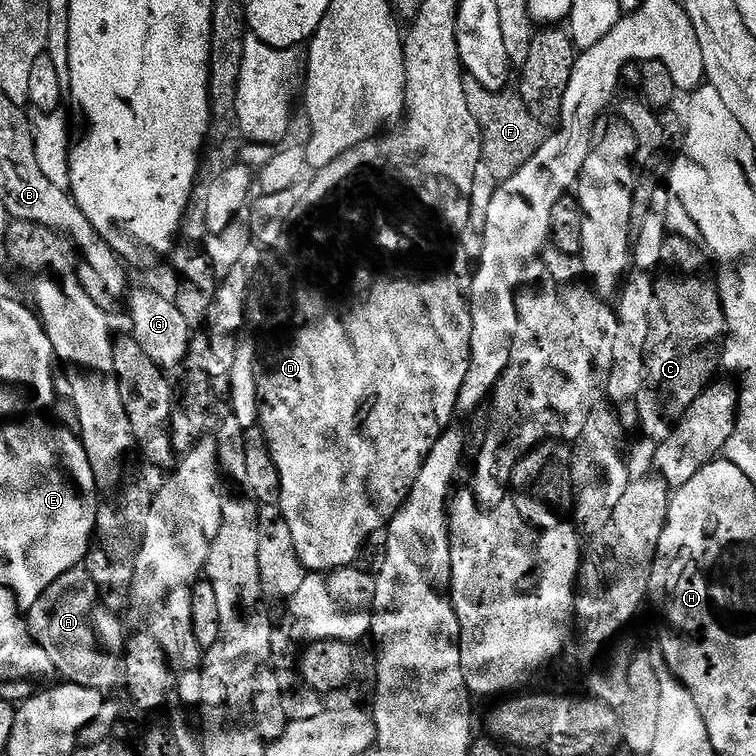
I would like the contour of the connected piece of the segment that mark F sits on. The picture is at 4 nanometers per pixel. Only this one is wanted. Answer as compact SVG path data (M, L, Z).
M471 78L465 79L464 89L466 102L470 102L470 114L474 114L480 127L484 151L482 163L488 167L490 174L496 176L497 181L508 180L538 150L542 139L542 125L534 118L534 114L530 114L519 91L495 92Z

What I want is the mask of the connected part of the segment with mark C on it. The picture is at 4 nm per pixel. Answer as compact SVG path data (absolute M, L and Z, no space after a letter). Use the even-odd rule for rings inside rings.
M675 234L665 237L660 266L655 273L654 302L650 302L650 326L644 347L644 377L638 390L638 428L652 442L662 441L672 433L682 414L690 410L690 402L694 402L694 398L698 398L698 394L713 383L716 368L718 372L722 364L722 345L728 323L720 301L720 285L705 249L695 239L692 240Z

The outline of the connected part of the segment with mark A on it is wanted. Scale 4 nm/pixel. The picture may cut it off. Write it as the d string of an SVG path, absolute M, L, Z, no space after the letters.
M87 567L72 568L62 578L58 578L34 602L34 606L27 609L26 619L28 629L33 638L50 654L50 662L57 673L61 672L63 679L69 684L109 690L117 683L121 683L124 674L124 646L126 643L126 631L120 625L121 617L111 612L104 604L100 596L98 586L94 586L94 578L90 578Z

